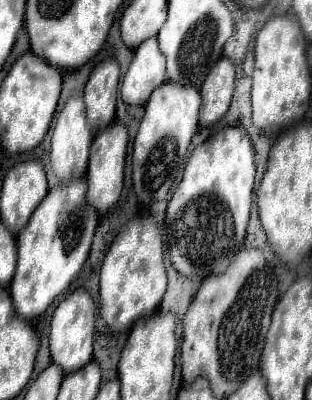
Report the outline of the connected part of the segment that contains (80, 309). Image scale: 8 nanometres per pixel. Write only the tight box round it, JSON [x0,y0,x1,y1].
[50,288,96,374]

